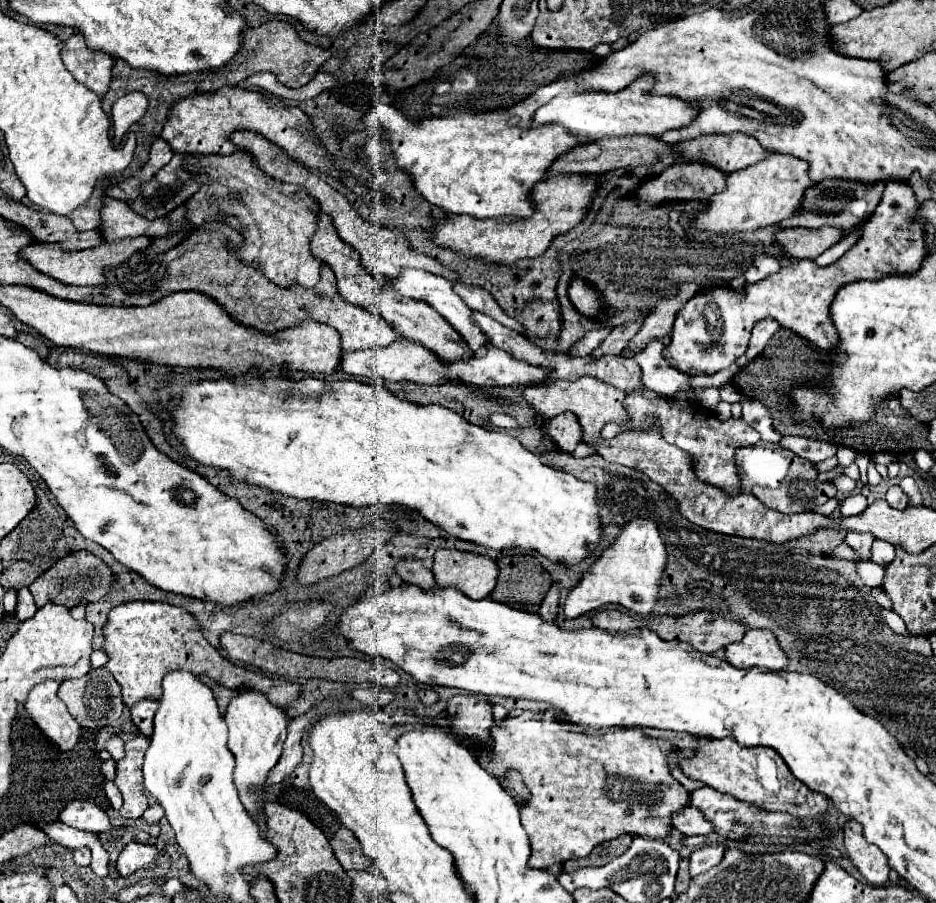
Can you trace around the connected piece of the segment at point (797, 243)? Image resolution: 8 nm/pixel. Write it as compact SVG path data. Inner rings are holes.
M794 227L784 229L778 233L778 243L782 245L784 253L788 257L796 259L816 259L822 255L828 247L838 243L846 231L838 227L820 227L820 229L806 229L806 227Z

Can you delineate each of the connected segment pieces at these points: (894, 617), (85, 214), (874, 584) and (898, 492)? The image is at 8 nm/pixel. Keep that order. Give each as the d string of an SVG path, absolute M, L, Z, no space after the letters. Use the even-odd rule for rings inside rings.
M882 611L882 617L884 617L886 625L888 625L894 633L898 633L898 635L908 635L906 625L904 625L904 621L902 621L902 617L900 617L898 613L894 613L894 611Z
M94 191L94 195L90 195L88 203L78 207L78 211L74 211L74 215L70 215L76 231L90 231L90 229L100 227L102 195L104 195L104 191Z
M858 563L858 573L862 577L862 581L870 587L870 589L882 589L884 585L884 567L876 565L876 563Z
M894 485L886 493L886 503L894 509L906 509L908 507L908 497L904 495L904 491L898 485Z

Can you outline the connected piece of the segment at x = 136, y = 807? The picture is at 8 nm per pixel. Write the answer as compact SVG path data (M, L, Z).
M132 735L126 741L126 757L118 761L116 767L116 779L124 805L120 809L120 815L126 819L140 819L142 813L148 809L148 799L144 795L142 787L142 761L148 747L148 739L140 735Z

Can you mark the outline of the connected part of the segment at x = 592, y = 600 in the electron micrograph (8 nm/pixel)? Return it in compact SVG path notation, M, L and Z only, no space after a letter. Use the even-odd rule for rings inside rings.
M632 519L622 527L618 541L604 551L582 581L568 593L564 615L574 619L608 603L618 603L638 615L650 615L656 605L660 575L666 567L666 547L660 539L658 525L652 519Z

